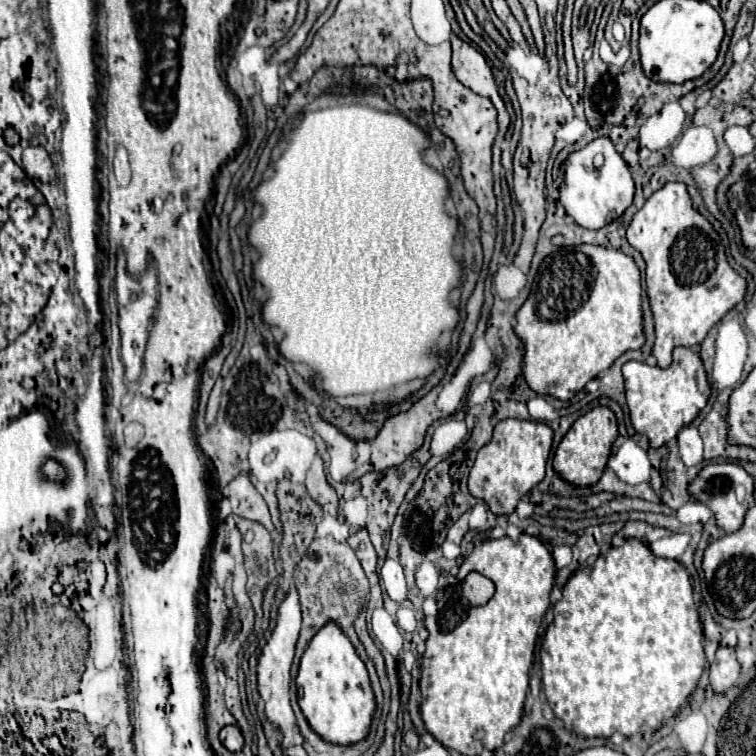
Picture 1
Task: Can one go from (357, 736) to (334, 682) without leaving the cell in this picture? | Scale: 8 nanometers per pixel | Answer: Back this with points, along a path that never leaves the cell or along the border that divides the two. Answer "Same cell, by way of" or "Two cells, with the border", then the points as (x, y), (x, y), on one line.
Same cell, by way of (344, 712)

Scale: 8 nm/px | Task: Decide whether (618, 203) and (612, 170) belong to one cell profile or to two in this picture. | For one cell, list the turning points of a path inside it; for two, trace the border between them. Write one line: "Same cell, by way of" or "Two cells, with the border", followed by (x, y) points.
Same cell, by way of (613, 187)

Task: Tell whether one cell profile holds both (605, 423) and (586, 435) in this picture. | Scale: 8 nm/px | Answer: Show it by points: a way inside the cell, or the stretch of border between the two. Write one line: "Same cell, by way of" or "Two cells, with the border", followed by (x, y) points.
Same cell, by way of (593, 436)

